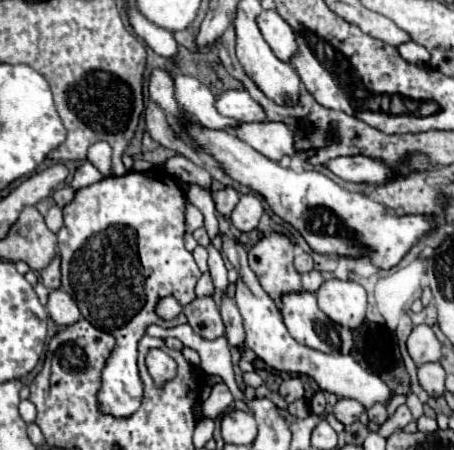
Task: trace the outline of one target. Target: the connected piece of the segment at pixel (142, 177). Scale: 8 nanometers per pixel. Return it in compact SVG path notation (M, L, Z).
M162 171L106 177L94 185L78 189L72 203L64 207L64 227L58 231L58 253L62 257L62 291L72 295L86 321L116 337L116 349L112 351L102 371L102 389L98 395L102 411L114 417L128 417L140 407L142 381L138 377L136 365L136 343L146 333L146 327L176 327L186 323L184 313L172 321L160 319L154 311L158 299L172 295L182 307L196 299L194 285L202 273L192 253L184 247L184 209L186 197L182 187L178 187L172 175L166 177Z

